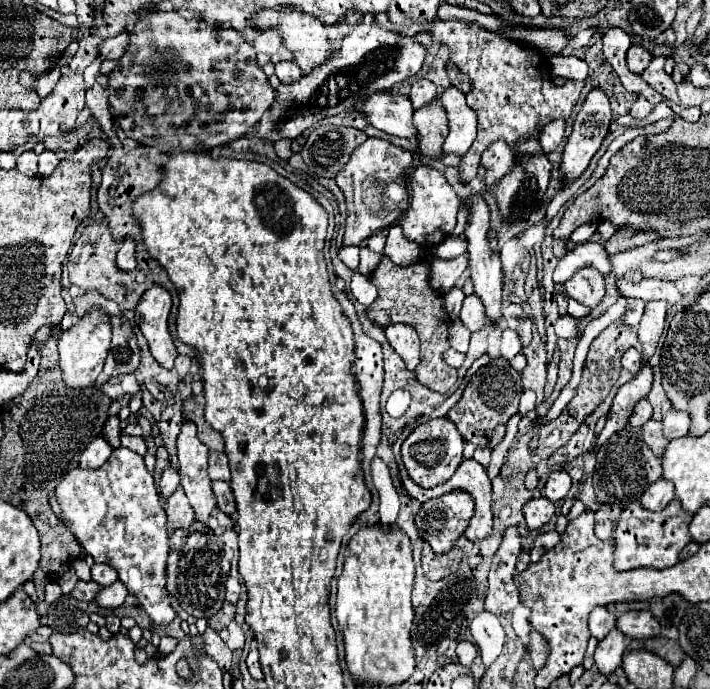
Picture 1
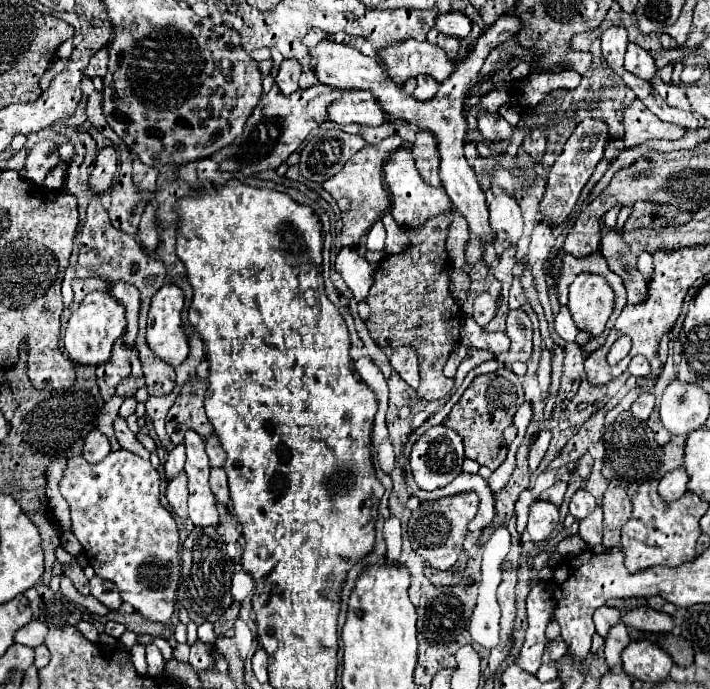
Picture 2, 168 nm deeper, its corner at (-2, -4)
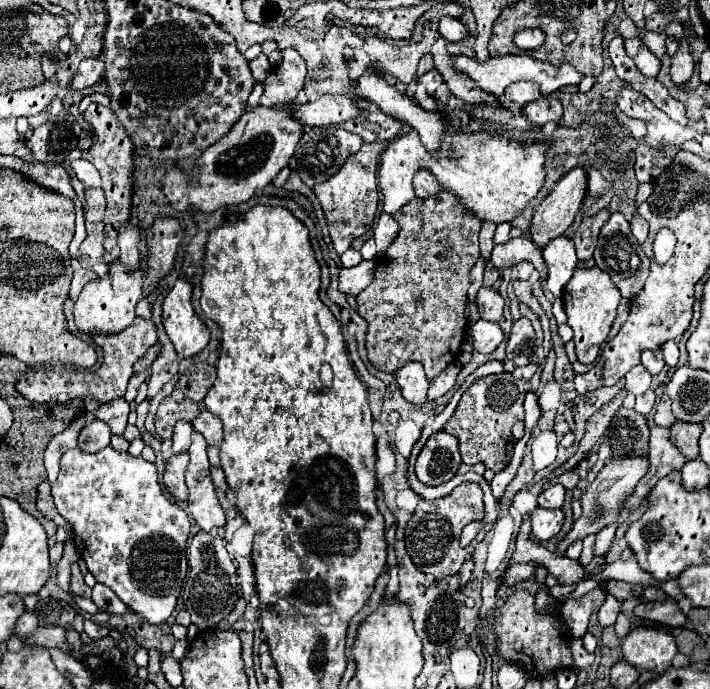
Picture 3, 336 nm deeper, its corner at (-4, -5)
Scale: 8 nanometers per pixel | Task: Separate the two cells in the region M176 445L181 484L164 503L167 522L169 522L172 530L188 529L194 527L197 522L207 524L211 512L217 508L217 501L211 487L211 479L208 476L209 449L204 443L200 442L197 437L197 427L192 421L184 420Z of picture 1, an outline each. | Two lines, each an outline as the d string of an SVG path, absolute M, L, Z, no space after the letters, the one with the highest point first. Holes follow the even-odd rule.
M184 420L177 441L179 476L186 498L193 507L197 522L204 522L217 508L208 476L209 449L197 437L197 427L192 421Z
M179 485L174 494L164 503L167 522L170 529L188 529L196 525L196 514L190 506L182 486Z

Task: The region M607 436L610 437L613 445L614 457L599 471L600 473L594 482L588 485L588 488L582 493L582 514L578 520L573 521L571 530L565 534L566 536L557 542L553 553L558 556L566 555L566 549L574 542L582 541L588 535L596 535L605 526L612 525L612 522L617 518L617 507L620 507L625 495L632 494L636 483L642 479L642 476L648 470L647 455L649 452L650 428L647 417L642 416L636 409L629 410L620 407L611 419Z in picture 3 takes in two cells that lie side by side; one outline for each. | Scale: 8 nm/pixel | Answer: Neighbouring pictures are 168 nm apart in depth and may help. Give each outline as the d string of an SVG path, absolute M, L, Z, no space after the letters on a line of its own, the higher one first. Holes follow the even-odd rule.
M620 407L611 419L607 436L613 445L614 455L625 457L647 457L650 428L647 417L636 409Z
M614 455L613 459L600 470L598 476L588 485L588 488L582 493L581 506L582 514L578 520L573 521L571 530L563 539L557 542L554 554L558 556L566 555L566 549L574 542L582 541L588 535L596 535L605 526L612 525L617 518L617 507L620 507L621 501L625 495L632 494L636 483L642 479L649 467L647 457L625 457Z

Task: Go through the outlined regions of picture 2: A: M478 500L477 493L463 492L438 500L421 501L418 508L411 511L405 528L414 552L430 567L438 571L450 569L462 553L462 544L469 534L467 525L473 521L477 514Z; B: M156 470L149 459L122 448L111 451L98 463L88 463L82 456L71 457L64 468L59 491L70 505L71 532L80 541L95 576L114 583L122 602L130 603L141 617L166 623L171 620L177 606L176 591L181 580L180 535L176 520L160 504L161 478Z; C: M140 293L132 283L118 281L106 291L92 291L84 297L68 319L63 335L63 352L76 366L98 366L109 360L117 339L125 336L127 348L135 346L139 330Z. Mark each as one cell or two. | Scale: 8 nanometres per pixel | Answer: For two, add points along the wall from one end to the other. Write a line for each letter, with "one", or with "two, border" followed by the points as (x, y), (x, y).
A: one
B: one
C: two, border (109, 289), (124, 306), (126, 319), (124, 334)

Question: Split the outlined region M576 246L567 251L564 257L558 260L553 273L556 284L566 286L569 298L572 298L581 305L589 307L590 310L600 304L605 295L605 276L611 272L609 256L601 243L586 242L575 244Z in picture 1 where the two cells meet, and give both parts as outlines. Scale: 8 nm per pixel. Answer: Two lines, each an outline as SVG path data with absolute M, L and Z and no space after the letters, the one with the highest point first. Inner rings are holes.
M586 242L575 244L576 246L567 251L564 257L558 260L553 273L556 284L564 284L573 273L591 267L597 269L603 276L611 272L609 256L601 243Z
M591 267L573 273L563 285L566 286L569 298L590 310L596 308L605 295L605 276Z

